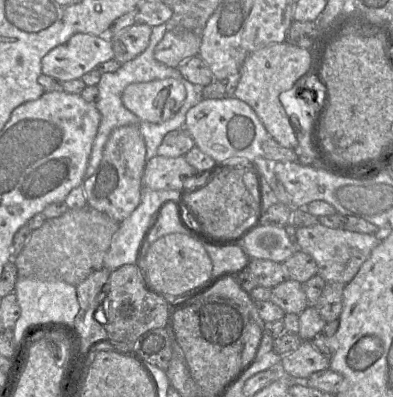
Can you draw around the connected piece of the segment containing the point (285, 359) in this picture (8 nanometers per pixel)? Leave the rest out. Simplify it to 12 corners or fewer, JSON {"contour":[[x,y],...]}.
{"contour":[[311,341],[281,357],[289,378],[307,380],[329,369],[330,357]]}

